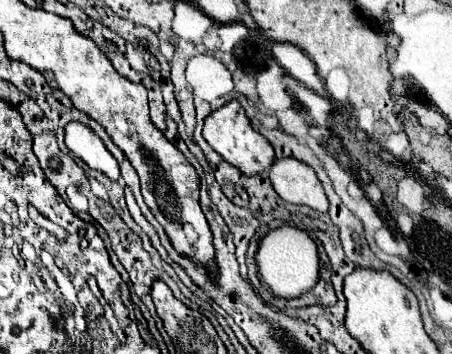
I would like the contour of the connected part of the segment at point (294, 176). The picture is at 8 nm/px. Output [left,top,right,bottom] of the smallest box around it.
[269,158,329,212]

